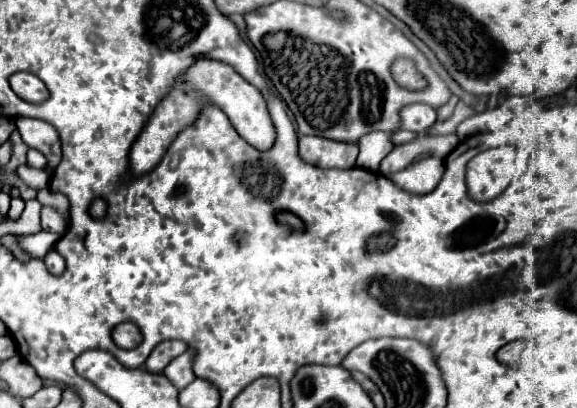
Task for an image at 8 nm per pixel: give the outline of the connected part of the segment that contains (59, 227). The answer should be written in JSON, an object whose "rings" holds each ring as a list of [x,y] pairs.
{"rings":[[[53,207],[41,209],[41,225],[43,225],[43,231],[51,231],[59,235],[67,231],[67,219]]]}

